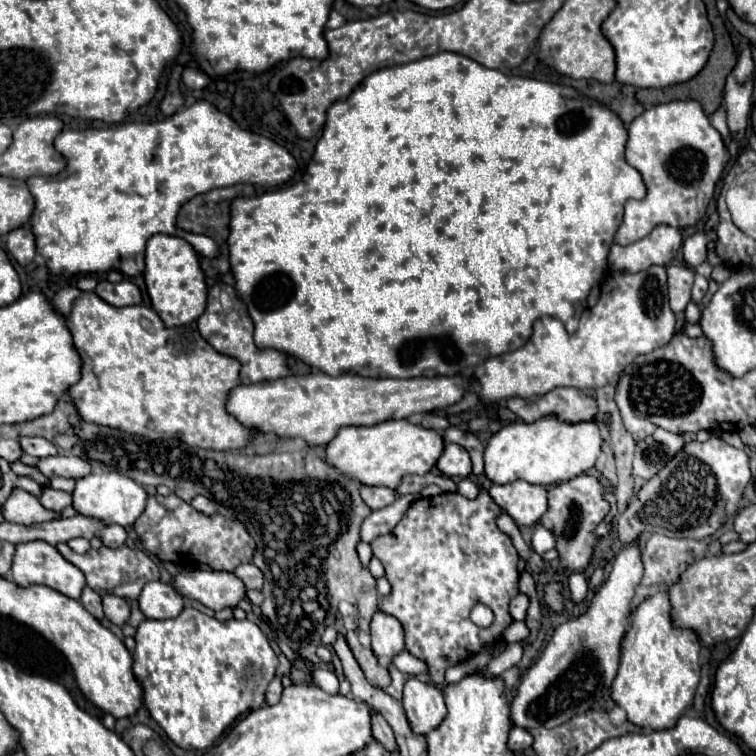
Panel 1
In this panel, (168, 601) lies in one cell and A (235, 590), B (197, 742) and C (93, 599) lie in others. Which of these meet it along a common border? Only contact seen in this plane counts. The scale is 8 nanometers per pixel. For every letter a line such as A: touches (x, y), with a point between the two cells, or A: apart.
A: touches (176, 591)
B: touches (166, 618)
C: apart

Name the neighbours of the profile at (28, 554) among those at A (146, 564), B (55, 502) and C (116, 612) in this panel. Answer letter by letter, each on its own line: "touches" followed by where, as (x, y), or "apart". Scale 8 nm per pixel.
A: touches (71, 564)
B: apart
C: apart

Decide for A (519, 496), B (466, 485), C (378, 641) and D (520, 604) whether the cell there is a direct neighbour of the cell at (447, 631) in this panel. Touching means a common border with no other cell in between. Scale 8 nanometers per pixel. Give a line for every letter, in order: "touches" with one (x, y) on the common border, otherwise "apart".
A: touches (495, 502)
B: touches (469, 498)
C: touches (399, 622)
D: touches (509, 605)

